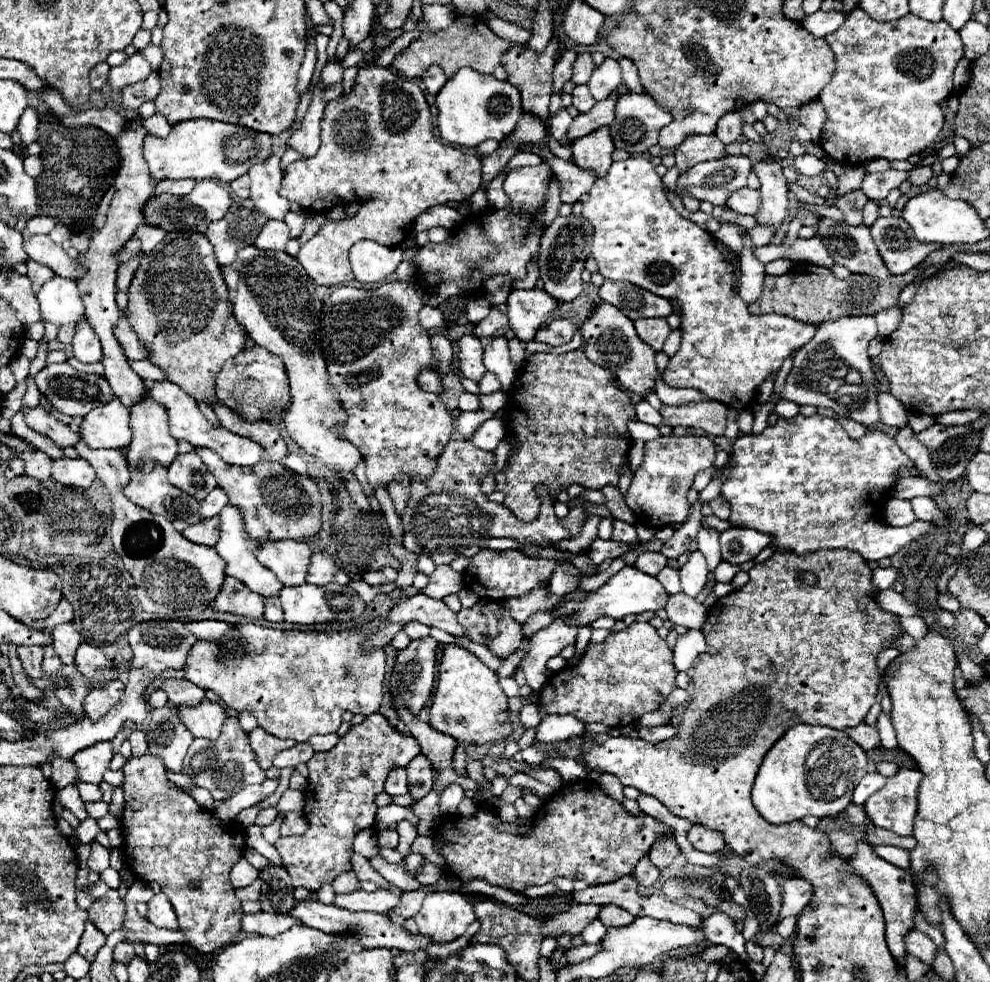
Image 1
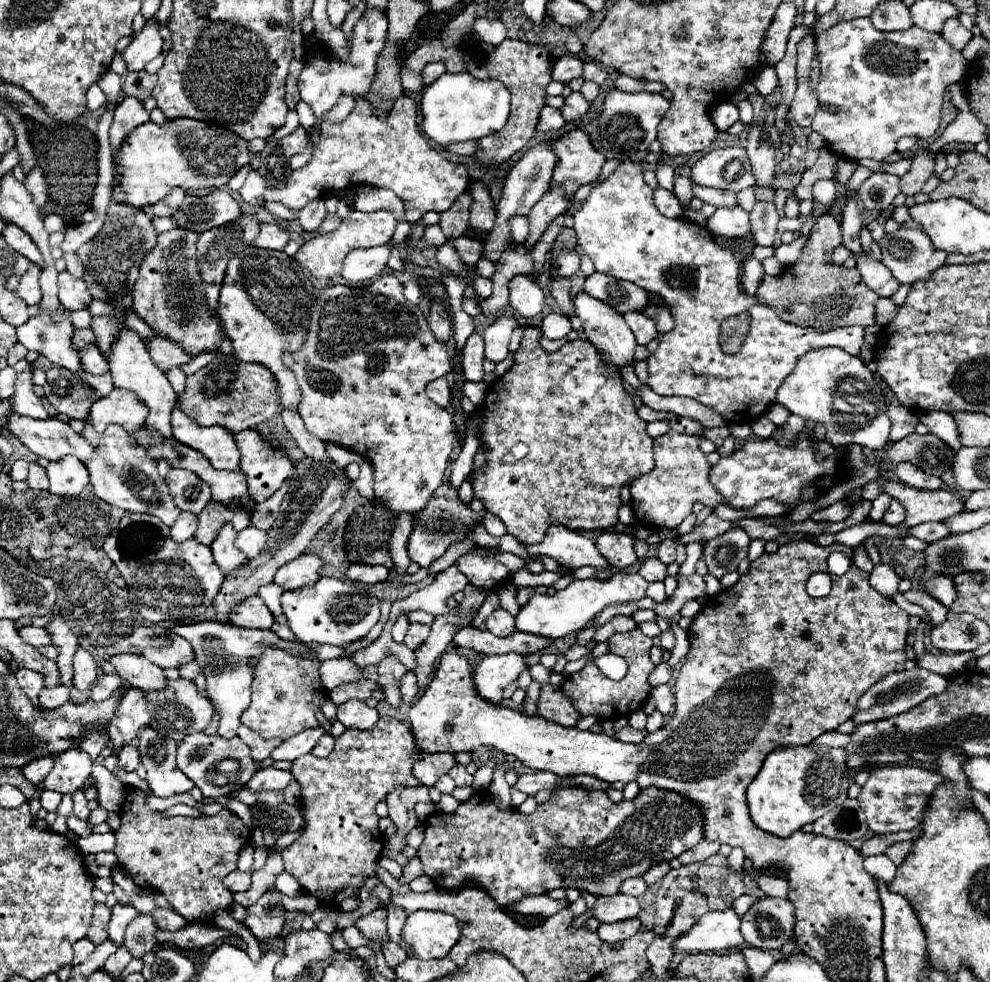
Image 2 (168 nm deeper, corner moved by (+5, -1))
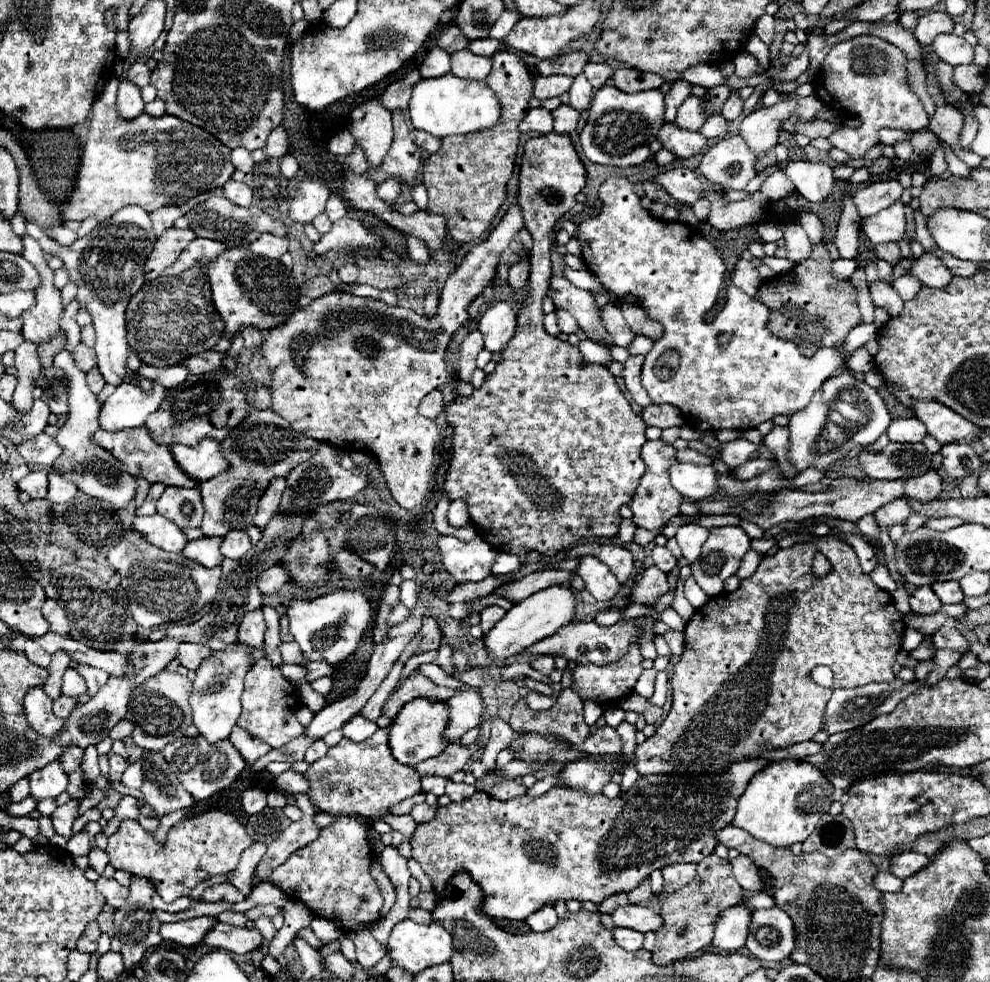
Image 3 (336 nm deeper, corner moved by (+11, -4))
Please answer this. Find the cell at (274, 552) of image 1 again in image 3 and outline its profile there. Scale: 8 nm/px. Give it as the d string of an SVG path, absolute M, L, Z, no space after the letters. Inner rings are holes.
M228 531L228 535L224 537L222 545L220 545L220 551L224 553L224 557L228 559L240 559L244 557L248 551L252 549L252 543L250 543L250 537L246 531Z

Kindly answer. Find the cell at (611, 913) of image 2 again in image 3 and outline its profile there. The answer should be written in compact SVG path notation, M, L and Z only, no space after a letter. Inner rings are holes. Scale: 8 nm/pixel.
M644 905L616 907L616 911L610 913L610 917L612 917L616 927L628 927L628 929L636 929L636 931L642 931L642 933L656 931L662 923L660 915L654 913L652 909L644 907Z

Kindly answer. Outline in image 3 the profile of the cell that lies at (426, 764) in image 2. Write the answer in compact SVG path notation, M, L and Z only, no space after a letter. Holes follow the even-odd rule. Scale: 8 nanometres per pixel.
M450 743L438 757L418 763L414 769L420 777L424 777L424 775L452 777L456 771L464 769L464 765L470 761L470 757L476 753L476 749L478 749L476 743L472 743L470 747L462 747L460 743Z

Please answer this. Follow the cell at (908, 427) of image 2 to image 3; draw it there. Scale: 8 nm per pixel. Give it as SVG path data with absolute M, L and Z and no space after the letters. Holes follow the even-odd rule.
M916 417L912 419L894 419L886 431L890 441L900 441L900 443L920 443L922 437L926 435L924 423L920 423Z

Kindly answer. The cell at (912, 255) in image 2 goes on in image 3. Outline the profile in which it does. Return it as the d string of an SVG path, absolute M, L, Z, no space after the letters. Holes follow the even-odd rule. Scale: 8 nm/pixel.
M922 253L920 257L912 257L912 267L906 275L914 275L924 287L946 287L952 279L952 273L934 253Z

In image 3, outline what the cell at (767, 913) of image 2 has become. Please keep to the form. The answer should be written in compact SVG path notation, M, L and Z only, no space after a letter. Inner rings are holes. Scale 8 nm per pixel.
M770 907L752 913L752 923L748 927L746 949L762 961L782 961L794 949L796 933L794 923L788 913L780 907Z

